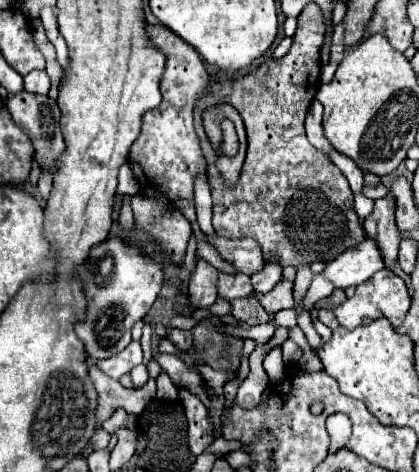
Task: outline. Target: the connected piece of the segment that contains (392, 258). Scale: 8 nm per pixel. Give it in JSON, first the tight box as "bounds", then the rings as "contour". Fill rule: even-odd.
{"bounds":[365,198,401,268],"contour":[[[379,198],[375,200],[375,208],[371,212],[371,218],[365,218],[365,232],[369,238],[375,238],[383,258],[385,266],[391,268],[397,264],[397,250],[399,250],[399,238],[401,232],[395,226],[395,206],[391,206],[391,198]]]}

